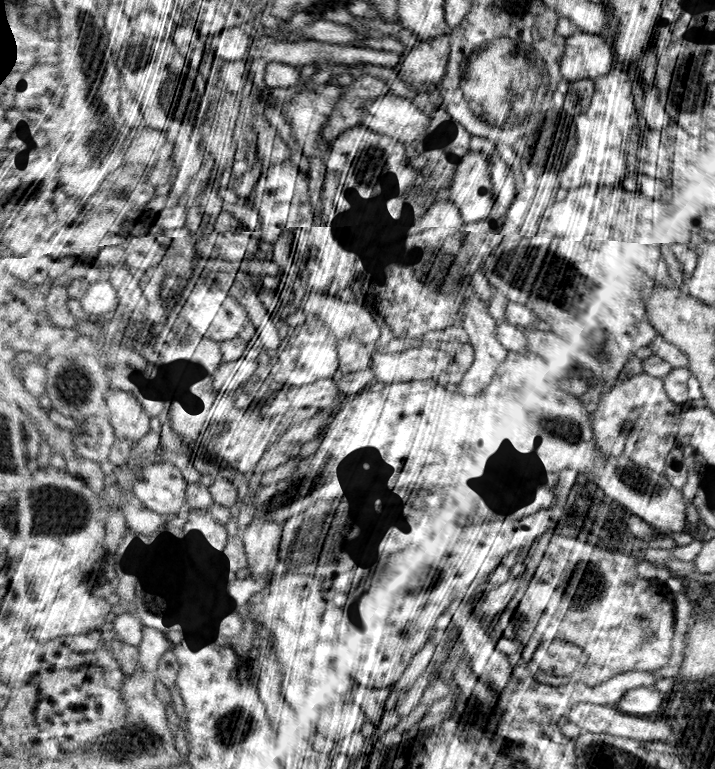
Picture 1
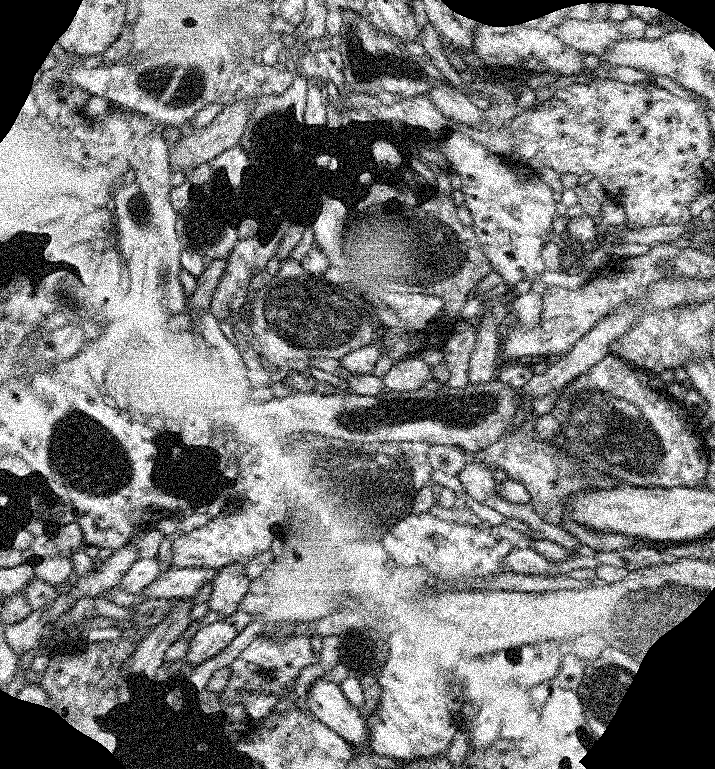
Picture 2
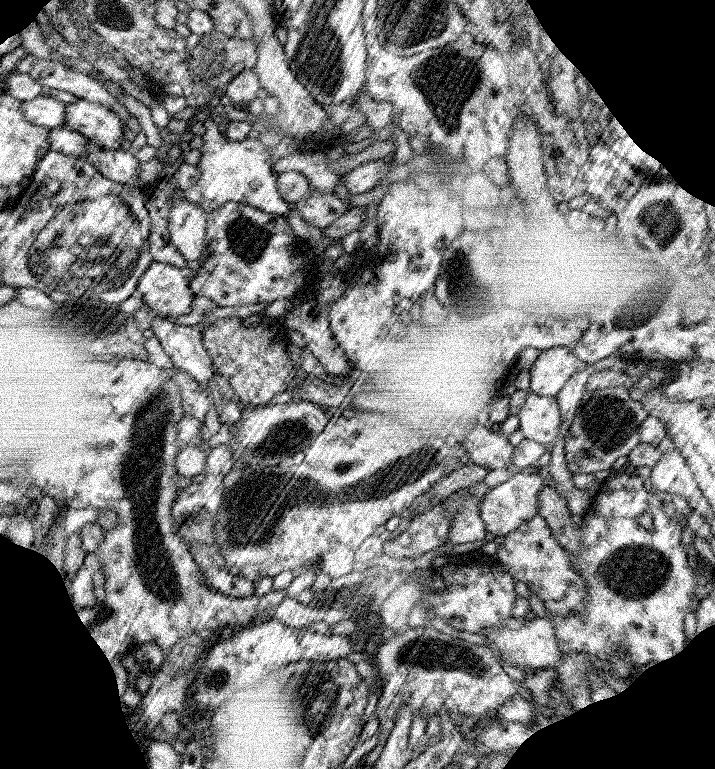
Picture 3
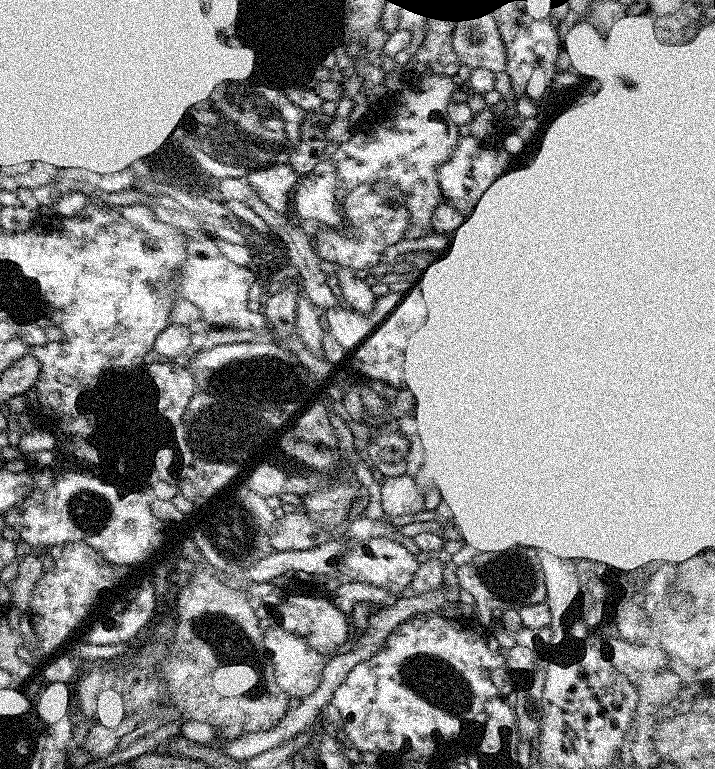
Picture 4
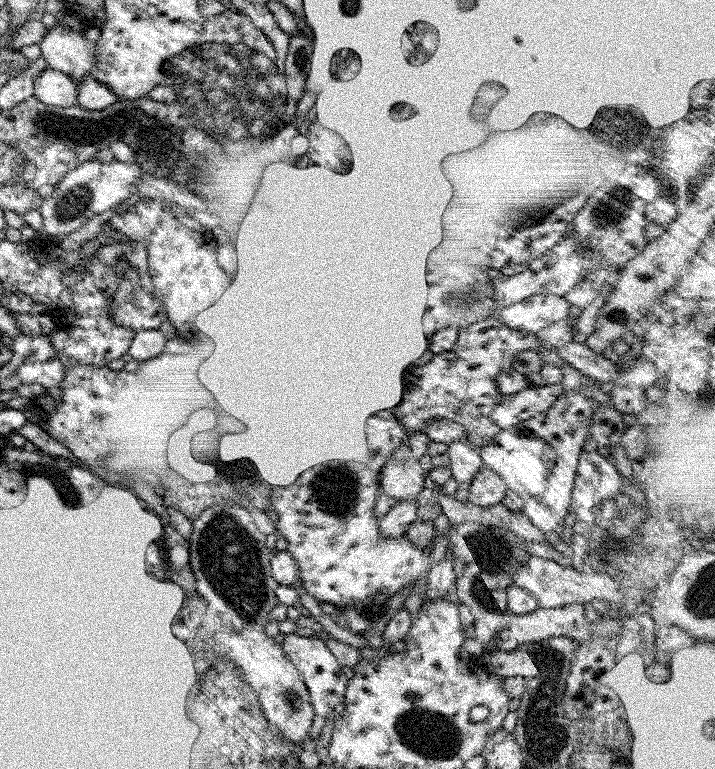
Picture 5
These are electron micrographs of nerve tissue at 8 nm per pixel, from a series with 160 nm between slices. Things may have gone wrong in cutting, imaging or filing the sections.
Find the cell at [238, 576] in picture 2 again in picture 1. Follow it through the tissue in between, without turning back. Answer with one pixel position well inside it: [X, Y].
[428, 64]

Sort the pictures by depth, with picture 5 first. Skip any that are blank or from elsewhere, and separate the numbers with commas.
5, 4, 3, 1, 2

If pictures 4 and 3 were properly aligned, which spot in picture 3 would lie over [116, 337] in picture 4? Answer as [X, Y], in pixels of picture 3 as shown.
[134, 489]

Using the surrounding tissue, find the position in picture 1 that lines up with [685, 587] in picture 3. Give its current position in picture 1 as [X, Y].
[227, 759]

